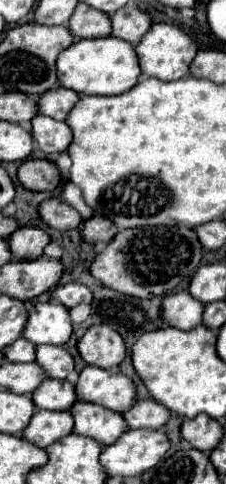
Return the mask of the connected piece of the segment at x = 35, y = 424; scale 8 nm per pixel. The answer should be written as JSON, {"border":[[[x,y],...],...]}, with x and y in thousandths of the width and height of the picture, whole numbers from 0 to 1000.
{"border":[[[164,849],[102,890],[102,903],[164,924],[217,924],[252,907],[323,890],[323,862],[305,849]]]}

